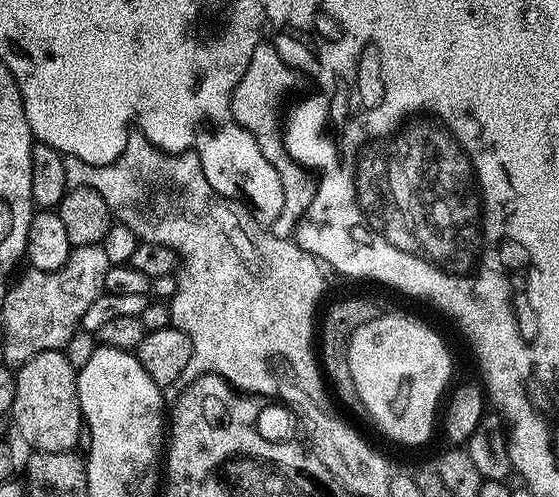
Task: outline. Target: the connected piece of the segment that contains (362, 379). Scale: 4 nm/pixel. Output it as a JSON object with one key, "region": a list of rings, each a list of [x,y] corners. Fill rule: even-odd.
{"region":[[[398,312],[380,314],[372,318],[372,322],[364,322],[356,334],[352,334],[352,342],[348,346],[348,370],[352,370],[352,382],[356,382],[356,390],[366,407],[365,415],[371,416],[378,423],[378,428],[390,440],[395,440],[398,444],[426,444],[430,440],[430,435],[434,432],[434,419],[436,421],[440,416],[440,405],[447,395],[450,384],[450,352],[446,349],[446,344],[442,341],[442,336],[438,332],[433,332],[426,324],[421,324],[414,316],[401,316]]]}

